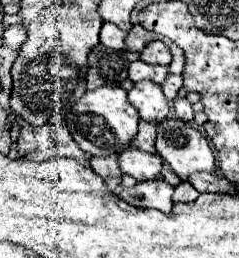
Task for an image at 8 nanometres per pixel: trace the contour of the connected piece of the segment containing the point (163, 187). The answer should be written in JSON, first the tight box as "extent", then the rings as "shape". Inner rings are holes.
{"extent":[119,179,173,213],"shape":[[[163,179],[139,181],[133,187],[125,187],[119,193],[121,199],[125,199],[135,207],[153,207],[163,213],[169,213],[173,207],[171,195],[173,195],[173,187]]]}

